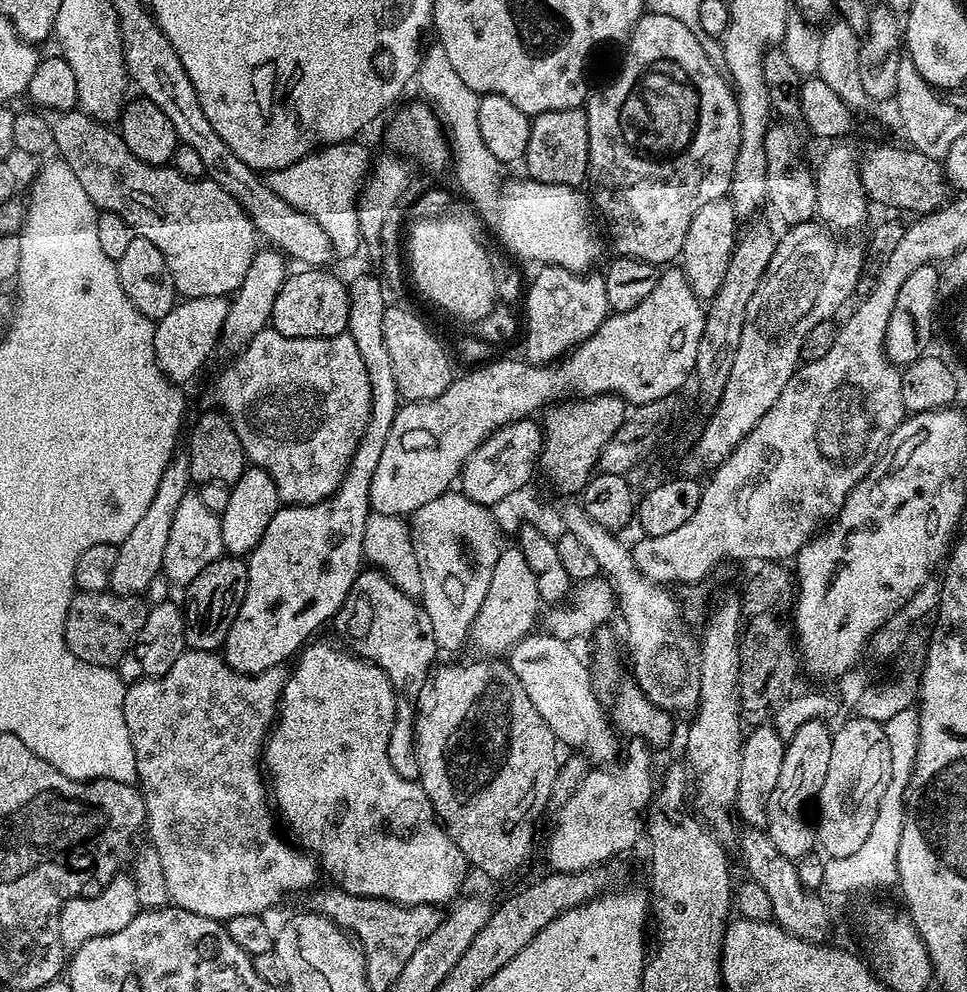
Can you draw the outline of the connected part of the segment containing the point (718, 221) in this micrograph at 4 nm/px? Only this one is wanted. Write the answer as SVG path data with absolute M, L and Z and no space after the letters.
M725 198L706 202L706 206L702 206L702 210L698 210L698 214L694 214L694 218L686 230L682 267L694 294L702 302L715 298L726 278L726 266L730 266L730 258L733 250L736 249L738 239L736 223L738 223L736 207L732 205L731 199Z

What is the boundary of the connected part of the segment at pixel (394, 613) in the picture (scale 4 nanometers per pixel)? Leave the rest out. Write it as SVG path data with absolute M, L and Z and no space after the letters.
M364 570L354 586L350 586L346 602L342 602L336 611L335 624L337 634L345 640L343 643L347 651L359 656L361 660L377 664L392 683L399 699L396 701L396 721L390 730L388 743L390 766L394 766L402 778L419 781L413 701L428 683L428 677L432 675L437 663L438 649L434 642L434 626L430 626L430 614L426 614L423 603L417 597L398 590L398 586L383 572Z

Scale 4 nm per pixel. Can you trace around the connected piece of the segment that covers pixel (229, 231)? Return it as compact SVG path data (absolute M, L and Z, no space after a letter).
M47 110L44 112L46 123L50 126L50 131L54 134L54 142L56 143L55 151L60 152L59 159L66 166L70 166L70 170L74 170L74 175L78 178L78 183L82 185L82 190L86 190L86 194L90 194L90 202L94 202L98 206L102 206L103 211L118 214L126 221L133 230L135 235L146 238L146 242L154 242L154 246L158 246L162 258L168 267L168 279L171 284L176 287L177 293L181 297L193 300L194 298L210 298L211 296L231 297L242 286L242 278L246 278L246 270L250 270L250 262L254 262L258 251L258 233L252 220L244 212L244 208L237 200L230 198L230 194L226 194L226 190L222 190L222 186L218 186L218 182L201 178L191 180L182 174L178 174L178 170L171 166L162 164L147 164L142 162L142 158L134 158L134 154L130 154L130 150L126 146L126 142L120 136L119 131L115 127L109 126L107 123L99 120L93 120L91 116L87 116L85 112L79 110Z

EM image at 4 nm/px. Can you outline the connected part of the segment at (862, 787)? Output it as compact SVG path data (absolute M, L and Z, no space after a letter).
M853 715L853 720L848 720L832 734L830 746L830 767L826 769L826 782L822 782L822 790L818 797L820 804L820 821L815 821L814 831L819 847L825 857L846 858L846 854L854 854L854 850L862 847L866 842L874 818L878 814L878 802L882 802L882 794L888 785L888 776L892 773L890 766L890 742L886 742L883 723L871 721L859 715Z

